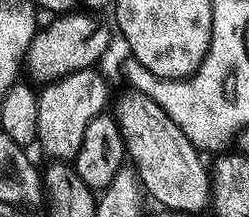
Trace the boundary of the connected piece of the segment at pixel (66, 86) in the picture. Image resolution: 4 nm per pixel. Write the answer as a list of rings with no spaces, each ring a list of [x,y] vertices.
[[[97,68],[81,69],[68,73],[56,81],[43,84],[38,93],[40,116],[36,122],[38,128],[37,144],[50,159],[72,159],[80,151],[80,142],[84,140],[84,131],[88,123],[96,119],[107,108],[106,100],[110,89]]]

